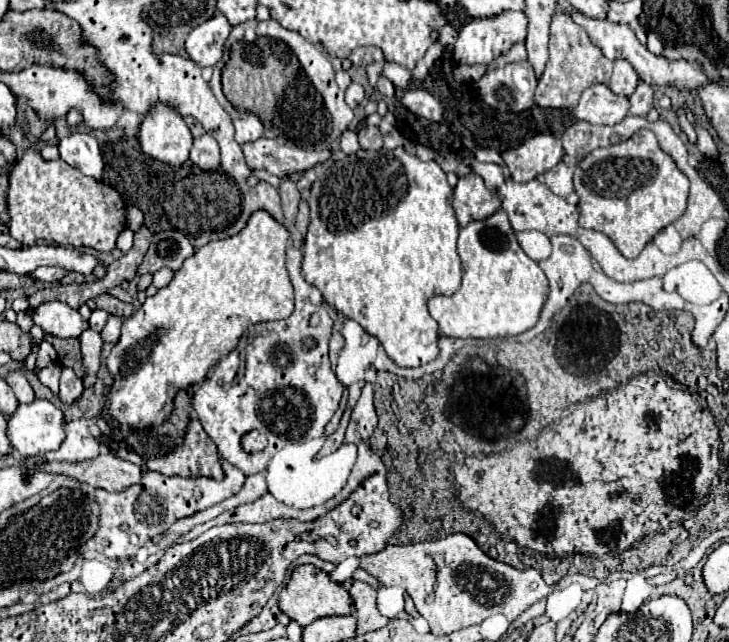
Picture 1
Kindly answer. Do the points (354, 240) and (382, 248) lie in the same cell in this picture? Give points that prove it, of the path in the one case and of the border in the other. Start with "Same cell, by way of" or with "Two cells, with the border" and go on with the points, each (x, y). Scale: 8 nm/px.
Same cell, by way of (368, 246)

